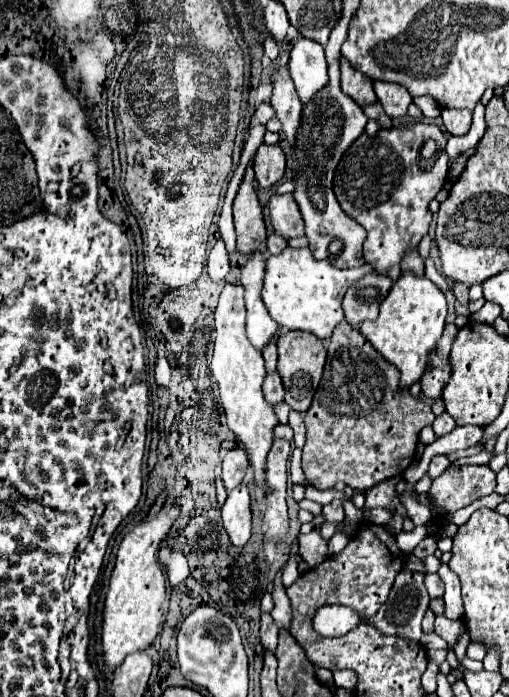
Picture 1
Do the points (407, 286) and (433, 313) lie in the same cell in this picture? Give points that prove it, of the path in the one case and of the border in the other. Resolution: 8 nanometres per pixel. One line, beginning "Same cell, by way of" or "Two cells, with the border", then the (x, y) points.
Same cell, by way of (417, 301)

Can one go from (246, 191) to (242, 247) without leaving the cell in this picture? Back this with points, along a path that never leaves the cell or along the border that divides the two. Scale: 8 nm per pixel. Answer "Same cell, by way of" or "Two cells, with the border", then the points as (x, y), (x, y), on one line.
Same cell, by way of (242, 219)

